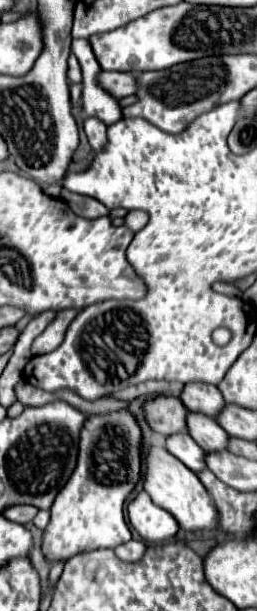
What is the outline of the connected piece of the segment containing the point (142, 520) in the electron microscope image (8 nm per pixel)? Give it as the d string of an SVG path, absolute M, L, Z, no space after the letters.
M141 491L127 507L129 511L129 521L133 525L133 529L143 537L143 541L147 541L149 545L157 545L157 543L167 543L171 541L177 531L179 525L173 519L171 513L167 513L165 509L157 507L145 491Z

